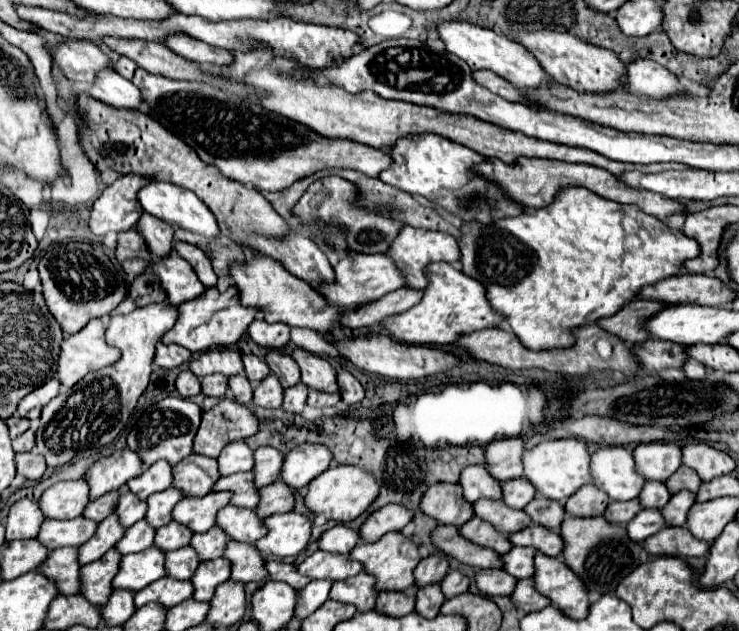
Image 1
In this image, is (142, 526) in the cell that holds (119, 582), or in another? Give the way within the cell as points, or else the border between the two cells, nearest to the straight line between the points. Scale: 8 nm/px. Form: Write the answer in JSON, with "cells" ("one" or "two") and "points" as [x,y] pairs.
{"cells":"two","points":[[123,555],[143,552],[143,550],[146,550],[147,548],[150,548],[154,545]]}

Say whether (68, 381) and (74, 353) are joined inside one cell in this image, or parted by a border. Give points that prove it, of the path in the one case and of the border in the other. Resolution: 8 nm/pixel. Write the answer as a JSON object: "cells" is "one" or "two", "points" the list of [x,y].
{"cells":"one","points":[[71,367]]}

